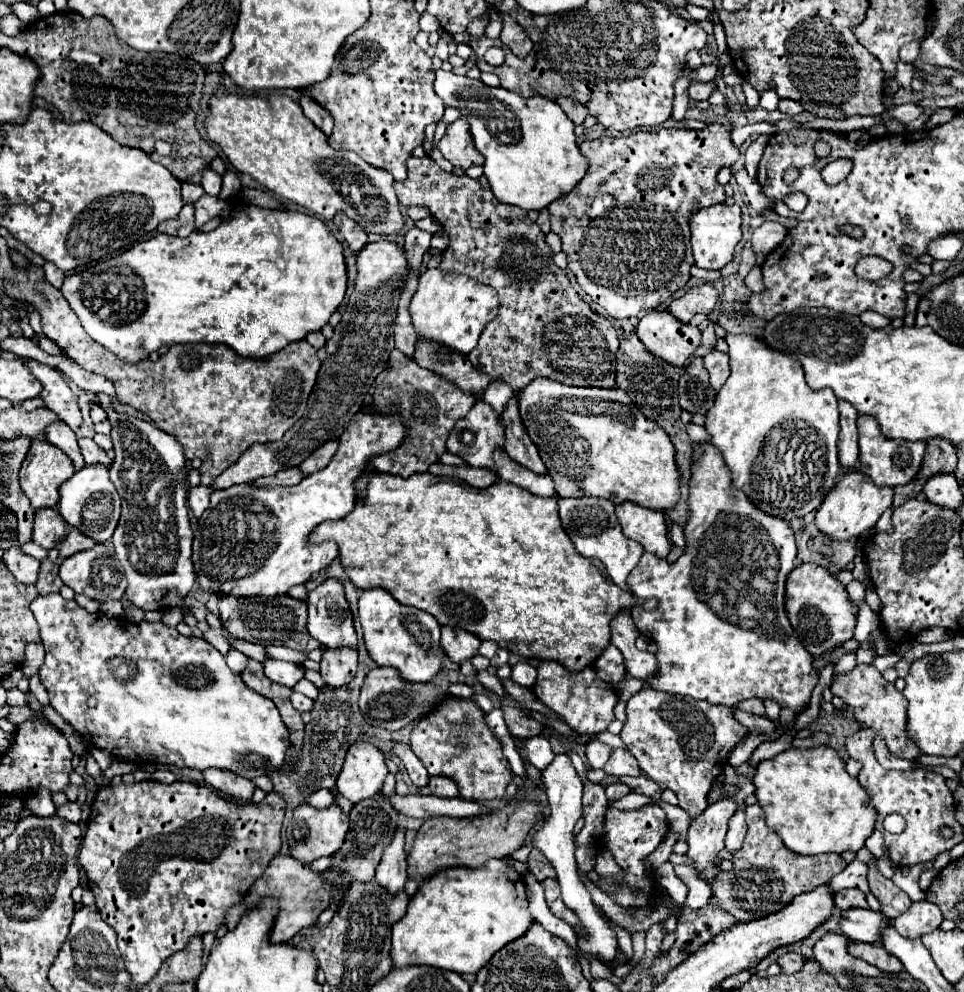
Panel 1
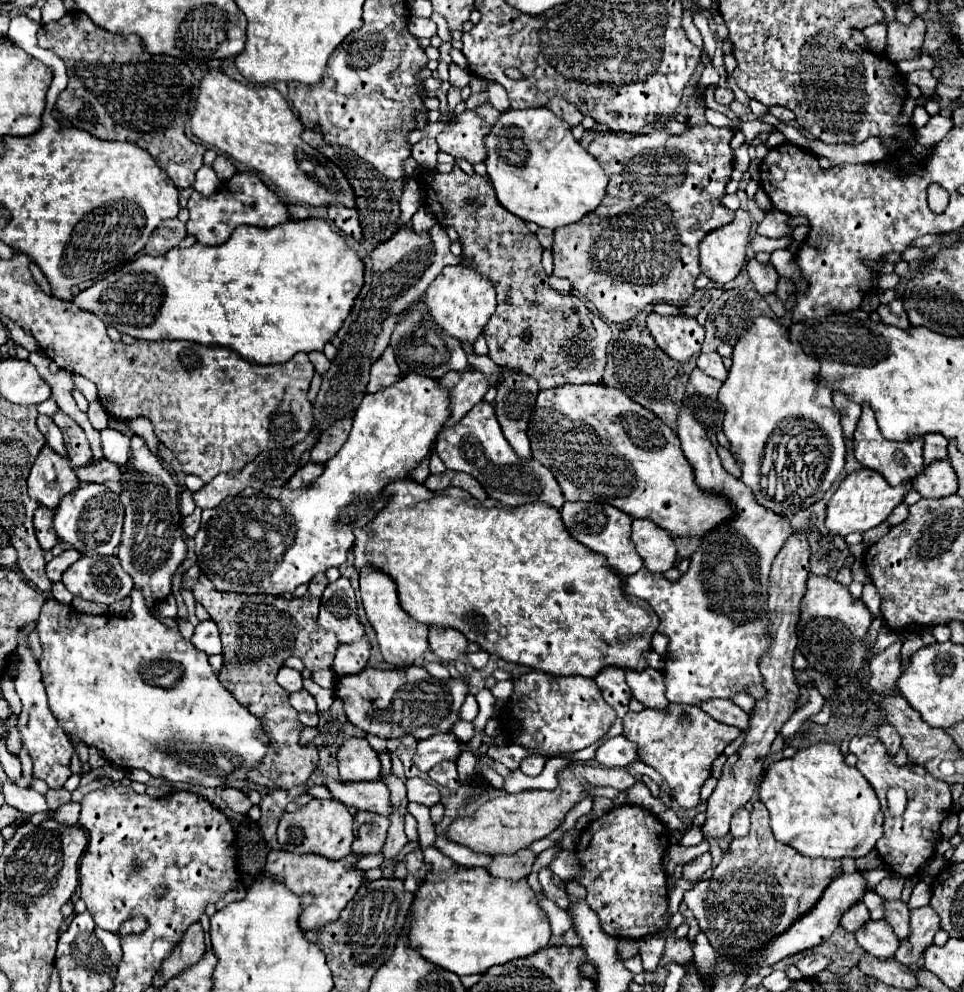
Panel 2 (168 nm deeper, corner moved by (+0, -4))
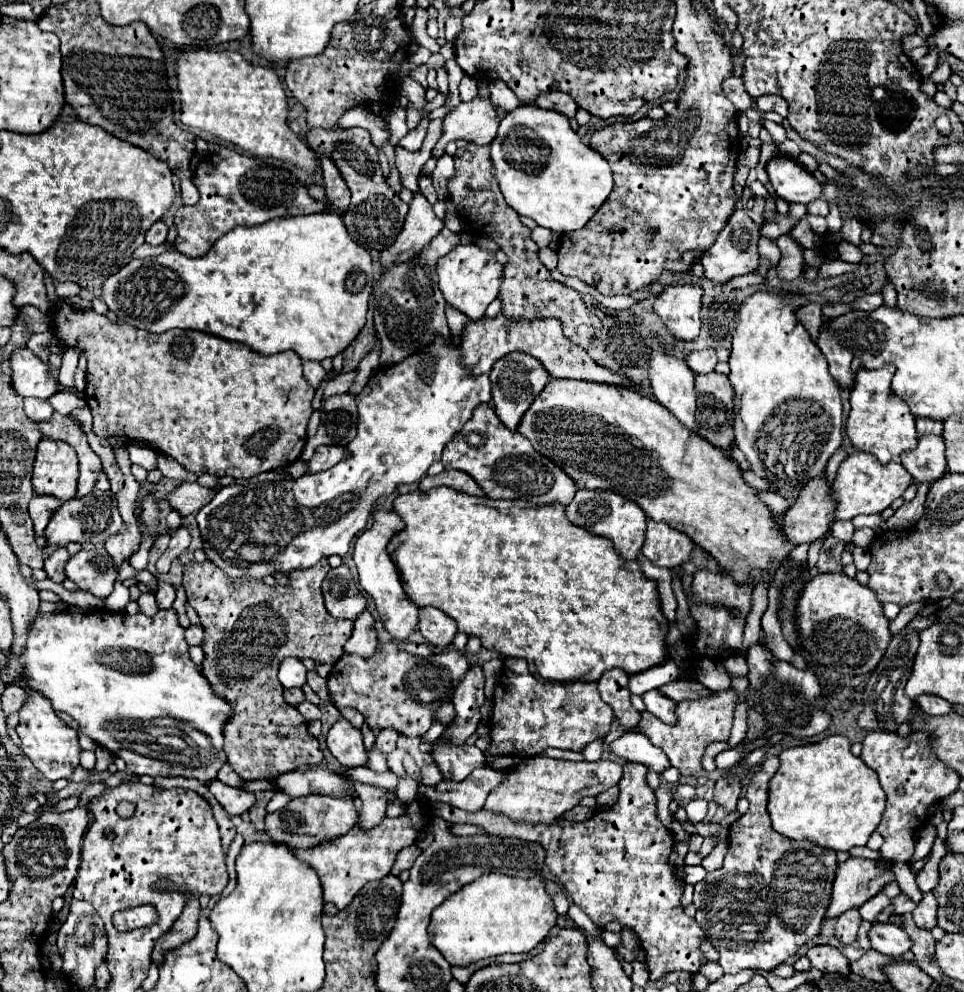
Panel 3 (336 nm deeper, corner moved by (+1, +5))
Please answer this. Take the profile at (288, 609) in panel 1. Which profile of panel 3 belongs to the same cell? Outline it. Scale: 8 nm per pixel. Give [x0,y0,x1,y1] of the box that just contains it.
[184,559,354,781]

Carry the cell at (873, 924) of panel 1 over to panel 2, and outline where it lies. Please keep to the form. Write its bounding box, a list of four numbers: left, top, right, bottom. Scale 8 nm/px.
[855,920,899,958]

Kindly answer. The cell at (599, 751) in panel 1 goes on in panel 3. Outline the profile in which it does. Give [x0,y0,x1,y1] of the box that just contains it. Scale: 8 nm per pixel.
[610,733,670,773]

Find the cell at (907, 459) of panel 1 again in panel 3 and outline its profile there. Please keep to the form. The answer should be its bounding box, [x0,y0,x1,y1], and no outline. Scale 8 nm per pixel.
[846,365,918,465]

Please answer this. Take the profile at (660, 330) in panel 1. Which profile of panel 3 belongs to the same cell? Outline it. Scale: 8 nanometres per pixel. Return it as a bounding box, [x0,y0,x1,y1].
[654,283,702,341]

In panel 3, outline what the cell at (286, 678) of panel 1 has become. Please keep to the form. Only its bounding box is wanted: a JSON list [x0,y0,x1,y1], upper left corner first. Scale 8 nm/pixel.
[278,657,308,689]

